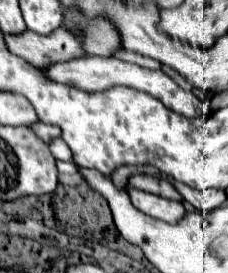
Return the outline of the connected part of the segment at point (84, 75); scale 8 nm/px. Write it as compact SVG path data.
M85 56L85 58L73 60L73 62L63 62L63 64L57 64L57 66L49 66L49 68L45 68L45 74L49 74L49 78L57 78L57 82L65 82L65 84L75 86L75 88L85 90L85 92L99 92L99 90L109 90L109 88L115 88L115 86L129 86L129 88L151 94L153 98L161 100L169 110L173 110L177 114L183 114L183 116L189 116L189 118L205 116L205 114L211 112L211 108L205 100L201 100L195 92L179 88L163 70L143 68L143 66L137 66L137 64L131 64L131 62L123 62L115 56L111 56L111 58Z

